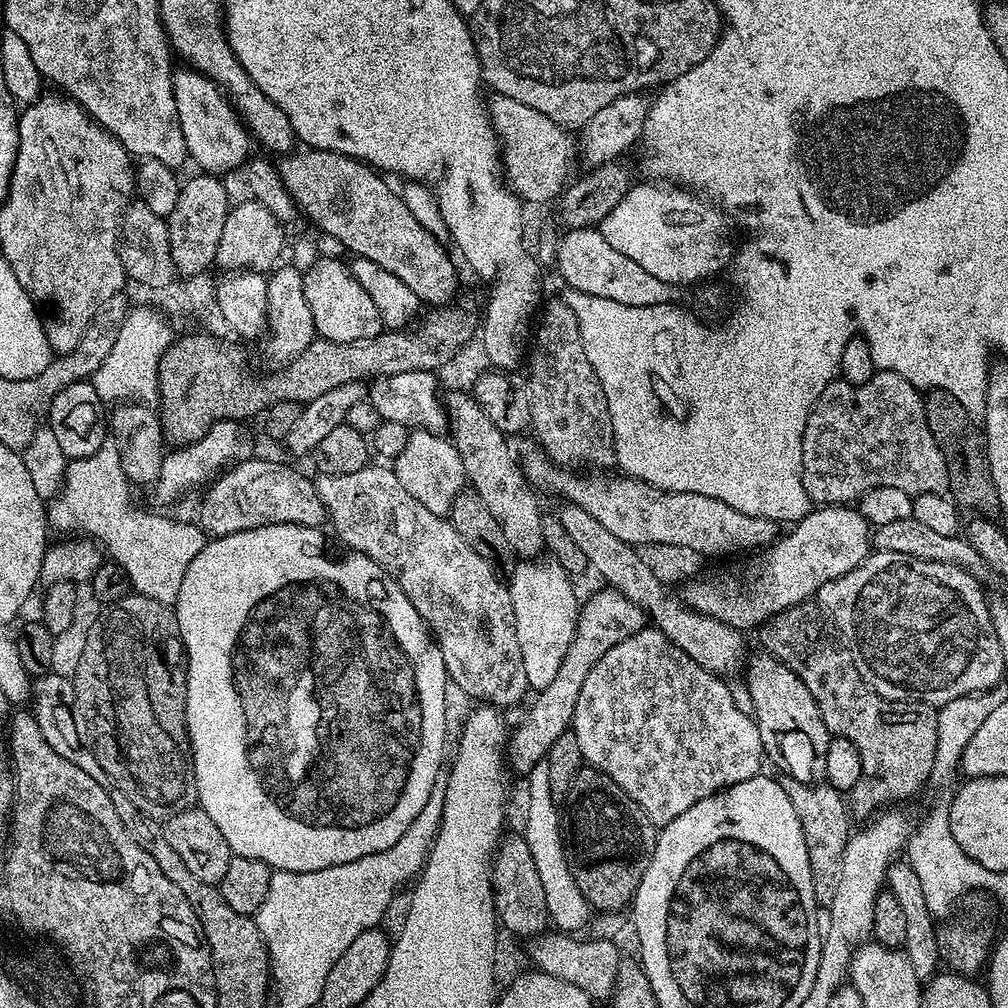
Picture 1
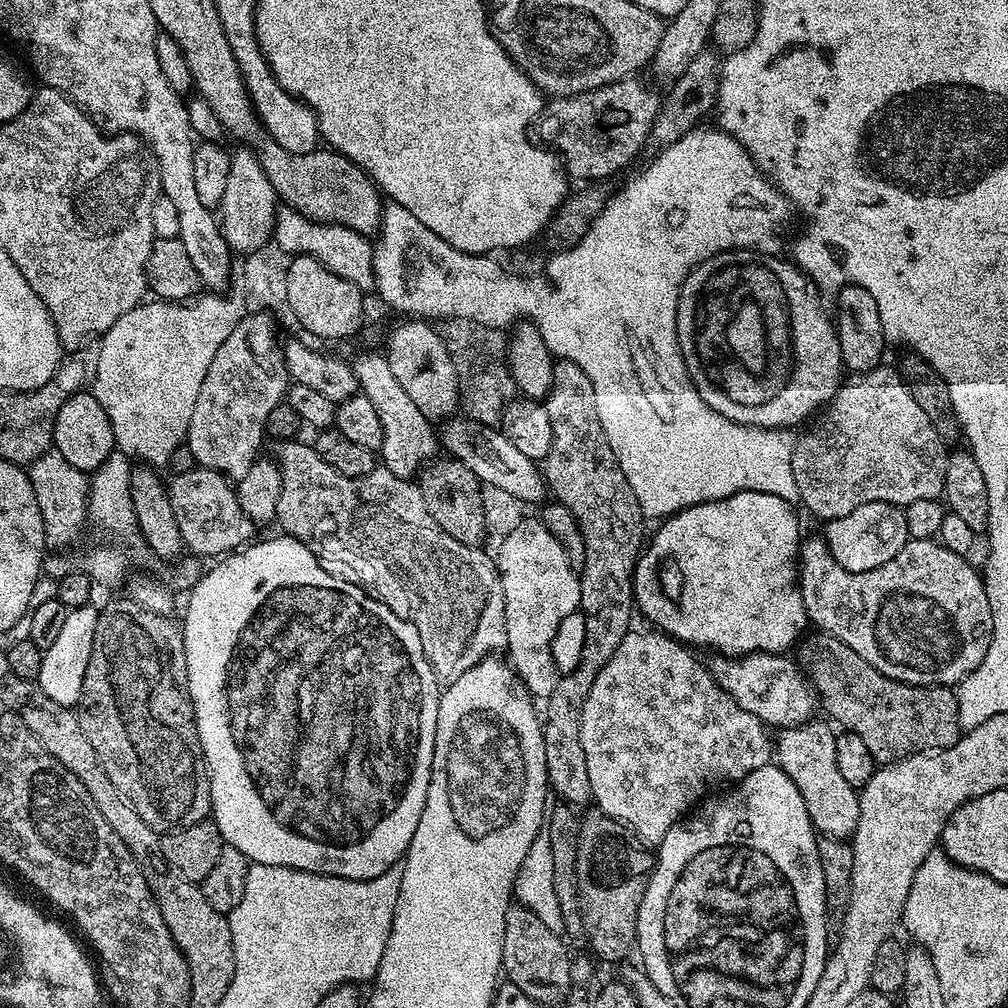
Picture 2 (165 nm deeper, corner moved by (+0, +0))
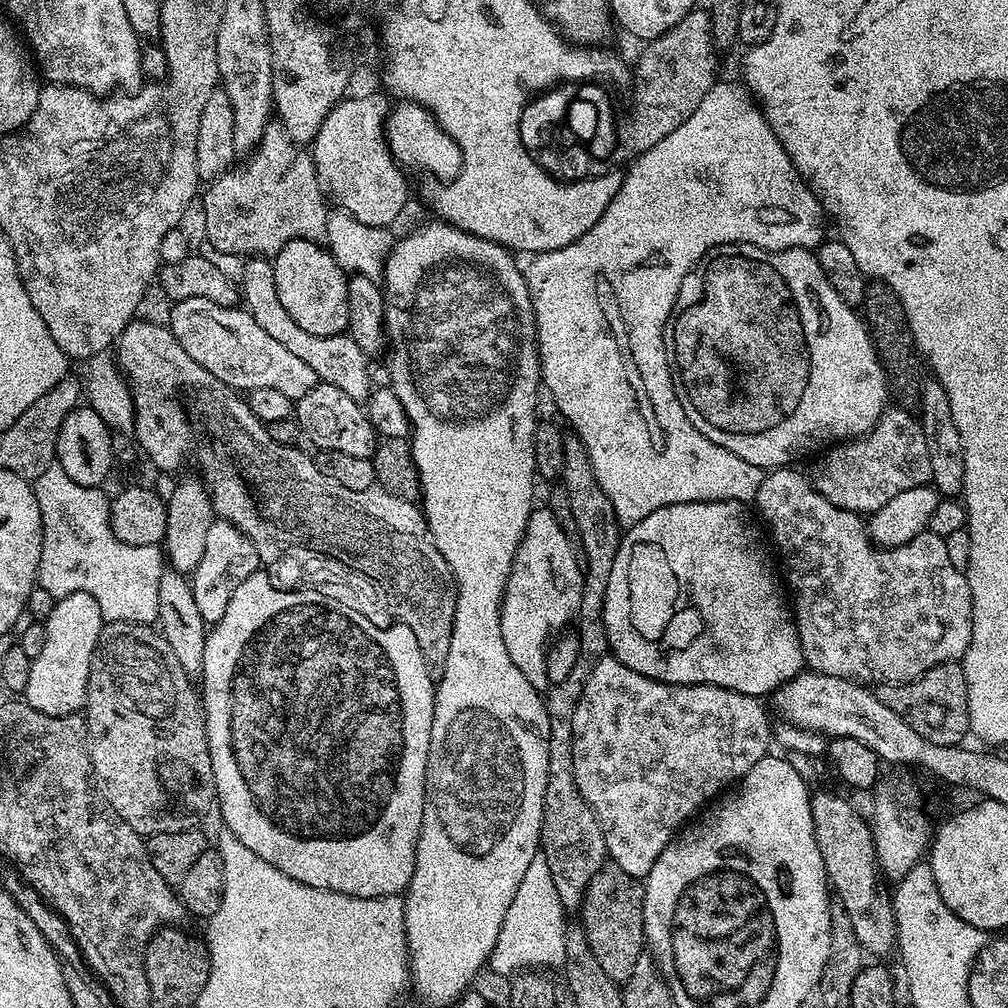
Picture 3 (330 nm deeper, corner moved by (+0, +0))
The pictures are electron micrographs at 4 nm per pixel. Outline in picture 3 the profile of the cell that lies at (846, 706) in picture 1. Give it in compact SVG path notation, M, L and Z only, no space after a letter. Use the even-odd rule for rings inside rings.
M963 663L939 664L906 684L880 684L875 689L875 694L907 724L914 726L918 734L930 738L930 742L942 746L956 746L963 741L960 739L964 735L969 735L968 695Z

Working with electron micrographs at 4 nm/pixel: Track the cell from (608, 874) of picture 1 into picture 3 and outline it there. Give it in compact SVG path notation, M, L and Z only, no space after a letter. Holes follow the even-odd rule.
M605 866L590 882L584 895L584 902L579 909L586 942L594 950L602 970L610 978L623 982L634 970L634 962L645 955L646 937L644 935L644 884L637 877L631 876L615 866Z

